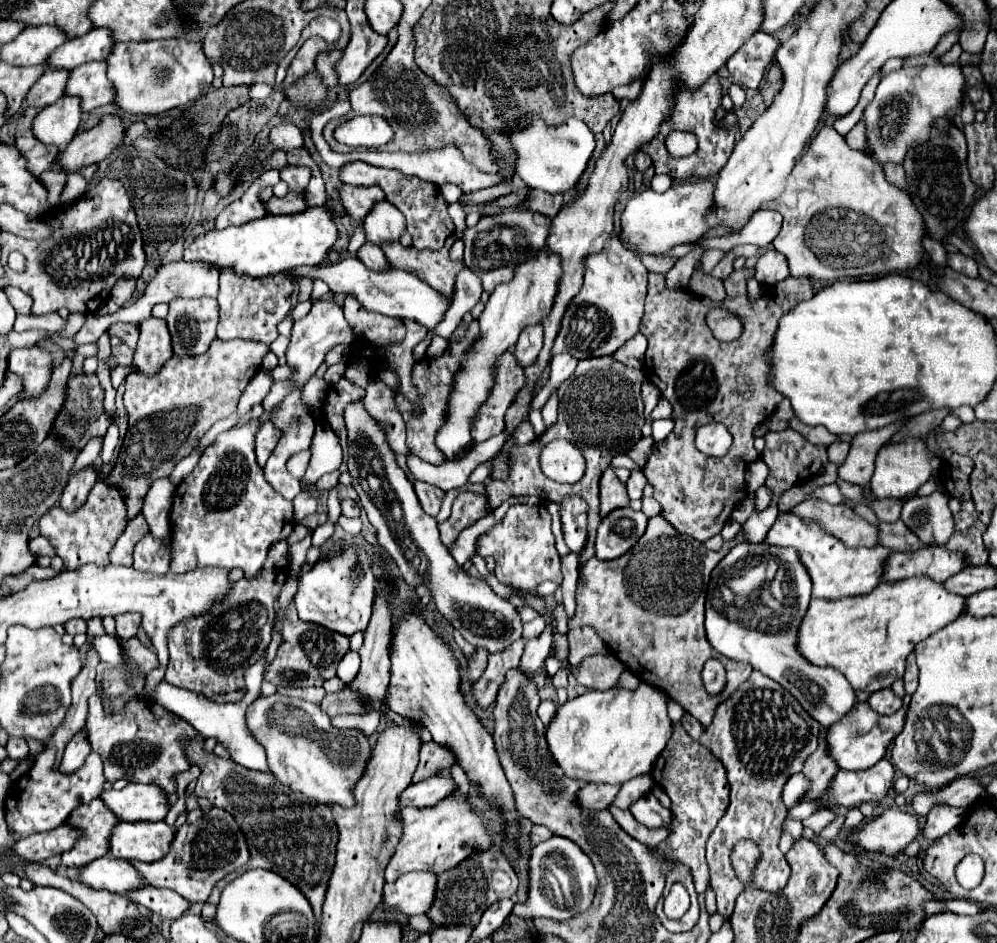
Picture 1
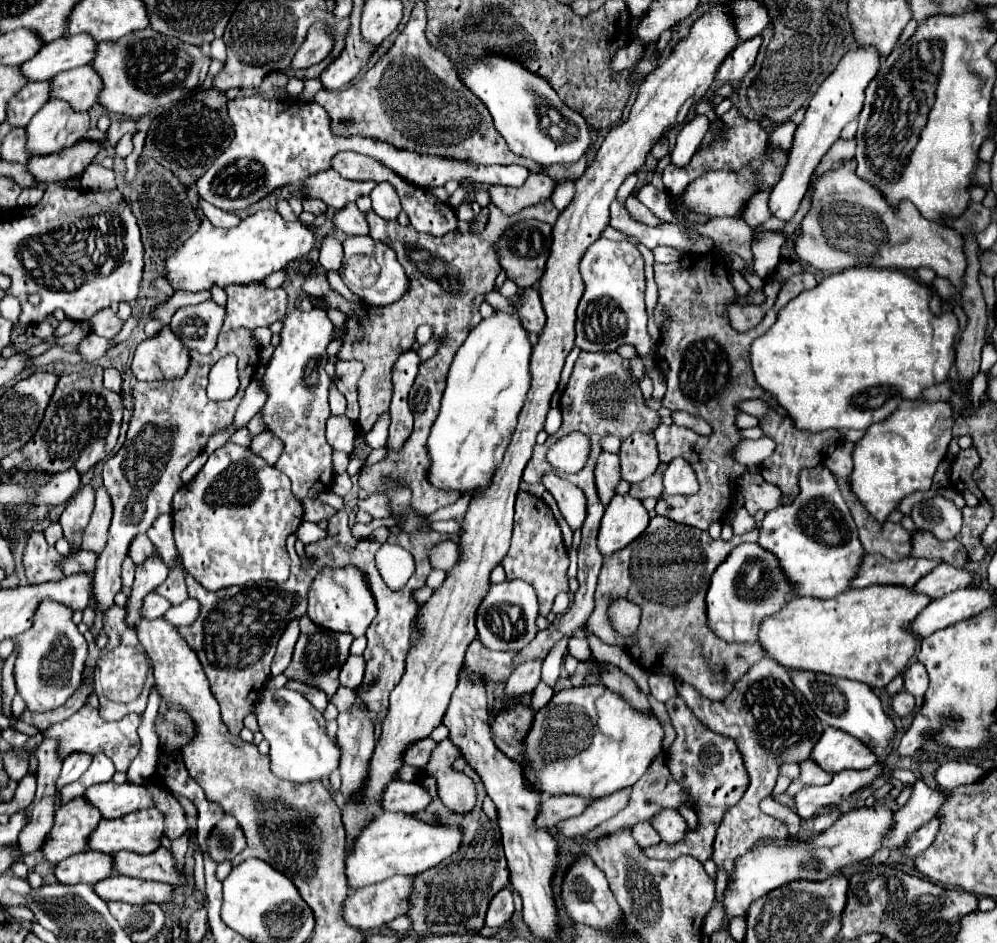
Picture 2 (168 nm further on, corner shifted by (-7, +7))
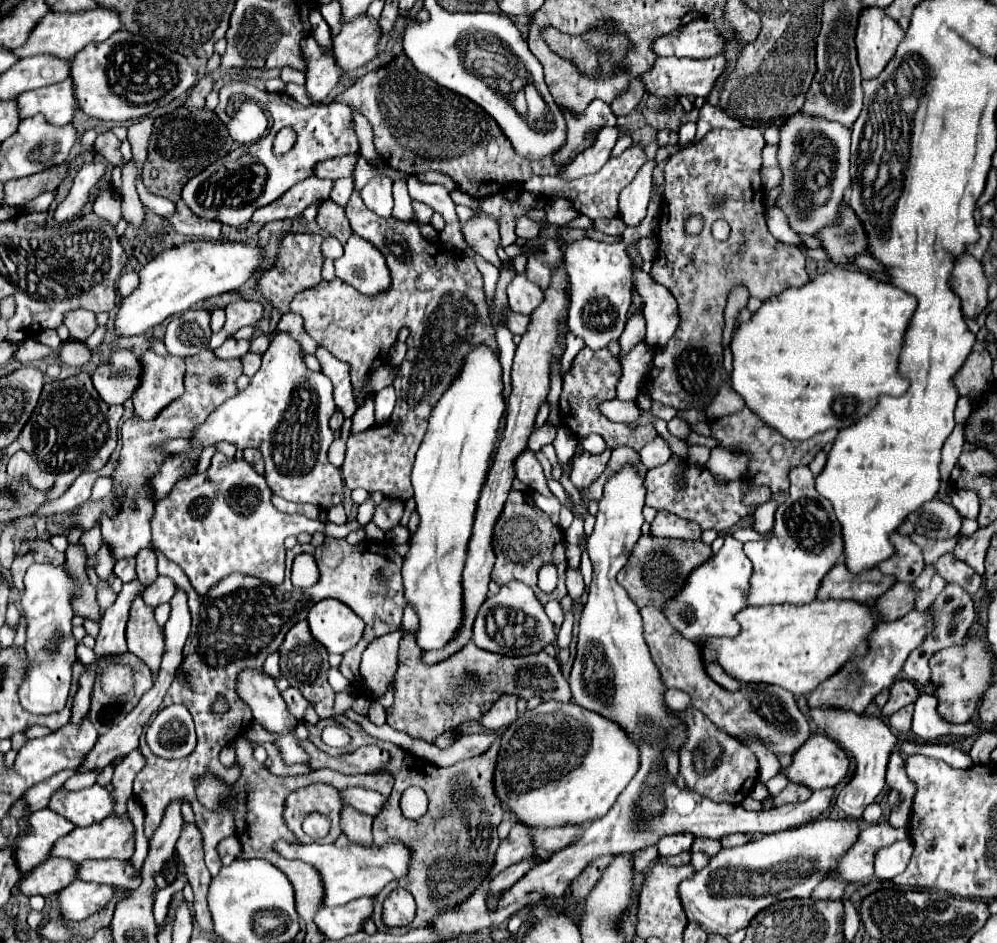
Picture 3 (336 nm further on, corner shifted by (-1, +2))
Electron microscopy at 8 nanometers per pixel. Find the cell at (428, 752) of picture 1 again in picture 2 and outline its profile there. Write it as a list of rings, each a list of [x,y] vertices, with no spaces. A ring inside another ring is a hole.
[[[427,738],[427,740],[419,740],[419,744],[411,744],[411,748],[407,748],[407,752],[403,754],[403,762],[409,766],[415,766],[417,770],[423,770],[425,764],[429,762],[429,756],[435,748],[435,740]]]

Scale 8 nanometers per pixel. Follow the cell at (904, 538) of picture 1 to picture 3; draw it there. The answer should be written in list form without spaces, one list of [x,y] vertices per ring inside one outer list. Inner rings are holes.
[[[953,553],[941,555],[935,563],[933,569],[945,579],[961,585],[969,595],[975,595],[981,587],[981,575],[977,575],[967,563],[959,561]]]

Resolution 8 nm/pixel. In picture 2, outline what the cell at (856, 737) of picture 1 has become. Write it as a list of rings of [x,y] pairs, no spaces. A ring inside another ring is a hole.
[[[825,728],[809,758],[831,774],[841,770],[865,770],[877,762],[875,754],[865,744],[837,728]]]

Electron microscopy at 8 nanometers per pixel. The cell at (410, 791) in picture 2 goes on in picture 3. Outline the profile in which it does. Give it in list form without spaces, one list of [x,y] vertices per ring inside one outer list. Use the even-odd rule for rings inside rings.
[[[349,787],[349,789],[343,789],[339,793],[349,805],[353,805],[361,813],[367,813],[367,815],[373,815],[373,817],[379,815],[383,811],[383,807],[387,805],[387,801],[389,801],[385,795],[381,795],[379,791],[373,791],[373,789]]]

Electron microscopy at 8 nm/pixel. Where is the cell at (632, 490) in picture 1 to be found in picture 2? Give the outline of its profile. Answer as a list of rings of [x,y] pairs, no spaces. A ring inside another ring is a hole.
[[[655,472],[655,474],[649,476],[647,480],[643,480],[643,482],[639,482],[639,484],[631,484],[629,494],[631,494],[633,498],[639,498],[639,500],[649,498],[649,496],[653,496],[653,498],[657,498],[657,500],[663,498],[663,474],[661,474],[661,472]]]

